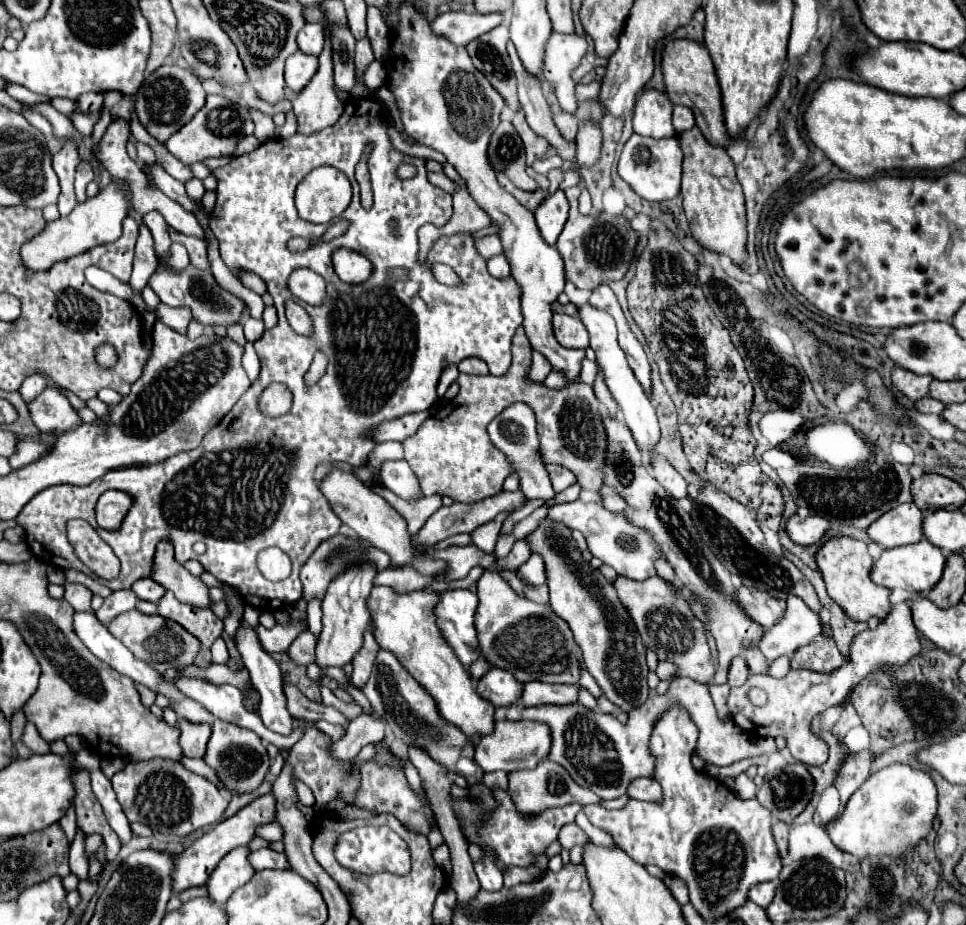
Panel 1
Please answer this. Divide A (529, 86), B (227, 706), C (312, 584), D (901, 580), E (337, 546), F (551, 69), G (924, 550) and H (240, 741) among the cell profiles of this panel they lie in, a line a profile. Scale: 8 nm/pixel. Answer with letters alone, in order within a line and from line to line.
A
B
C E
D G
F
H

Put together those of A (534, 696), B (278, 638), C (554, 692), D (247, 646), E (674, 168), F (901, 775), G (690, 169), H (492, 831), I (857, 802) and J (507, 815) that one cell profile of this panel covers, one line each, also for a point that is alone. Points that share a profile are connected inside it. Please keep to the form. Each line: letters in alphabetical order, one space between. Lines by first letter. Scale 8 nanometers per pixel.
A C
B
D
E
F I
G
H J

